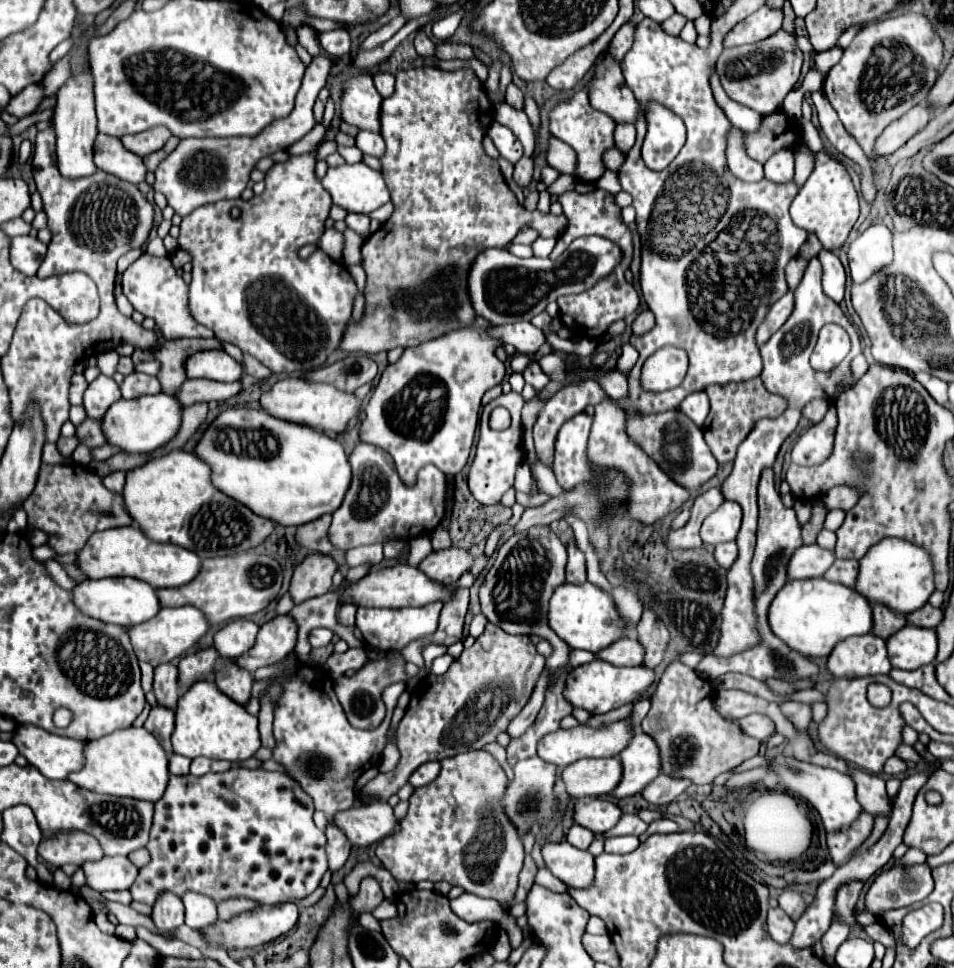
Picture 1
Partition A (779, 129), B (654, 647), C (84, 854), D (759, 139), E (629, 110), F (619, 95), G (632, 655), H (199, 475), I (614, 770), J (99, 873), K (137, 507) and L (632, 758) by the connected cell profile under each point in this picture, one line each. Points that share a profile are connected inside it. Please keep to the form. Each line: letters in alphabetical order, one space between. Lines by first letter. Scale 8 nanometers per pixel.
A D
B
C
E F
G
H K
I
J
L

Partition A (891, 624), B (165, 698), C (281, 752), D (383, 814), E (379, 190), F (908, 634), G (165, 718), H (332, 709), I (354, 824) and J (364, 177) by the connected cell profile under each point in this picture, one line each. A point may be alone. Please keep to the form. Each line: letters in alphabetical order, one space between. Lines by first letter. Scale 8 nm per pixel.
A
B
C H
D I
E J
F
G

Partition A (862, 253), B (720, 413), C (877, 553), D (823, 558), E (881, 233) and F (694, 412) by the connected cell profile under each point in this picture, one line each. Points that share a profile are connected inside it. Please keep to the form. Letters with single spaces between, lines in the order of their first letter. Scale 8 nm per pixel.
A E
B
C
D
F

